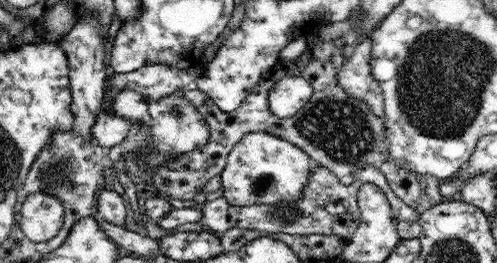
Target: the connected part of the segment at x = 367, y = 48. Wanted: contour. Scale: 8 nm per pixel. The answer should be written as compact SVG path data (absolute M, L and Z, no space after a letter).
M369 36L364 42L352 45L345 62L338 68L337 79L345 94L364 101L372 109L372 113L382 116L385 108L383 92L370 66L372 46Z

